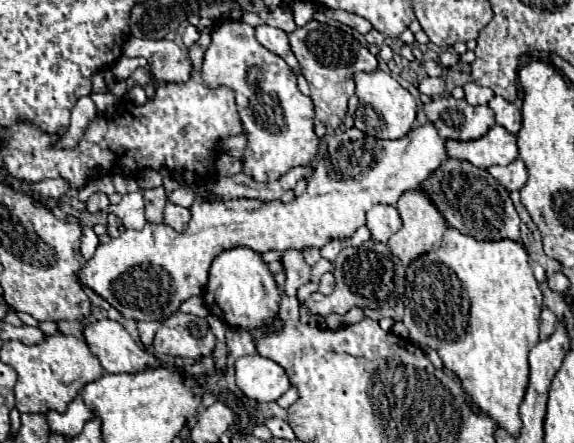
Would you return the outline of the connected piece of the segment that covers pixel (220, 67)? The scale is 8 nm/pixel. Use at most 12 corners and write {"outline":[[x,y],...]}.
{"outline":[[242,19],[218,21],[202,79],[228,85],[244,173],[274,181],[318,151],[314,105]]}

